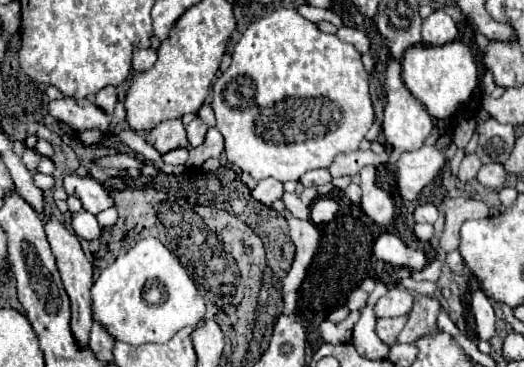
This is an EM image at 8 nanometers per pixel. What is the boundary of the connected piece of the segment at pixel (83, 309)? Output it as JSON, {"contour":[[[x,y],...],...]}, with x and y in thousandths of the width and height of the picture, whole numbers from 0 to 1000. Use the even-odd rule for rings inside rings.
{"contour":[[[99,580],[88,586],[84,597],[84,629],[88,629],[88,646],[92,646],[92,662],[95,662],[95,678],[103,689],[103,706],[107,706],[107,728],[115,738],[115,755],[118,755],[118,771],[122,771],[122,787],[134,809],[134,826],[137,826],[137,907],[145,918],[145,929],[164,946],[168,940],[168,913],[172,913],[172,886],[176,886],[176,842],[172,842],[172,782],[176,782],[176,722],[168,717],[153,662],[149,662],[149,646],[141,635],[134,635],[118,602],[111,602]]]}

